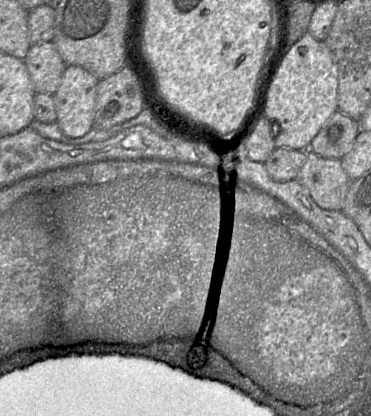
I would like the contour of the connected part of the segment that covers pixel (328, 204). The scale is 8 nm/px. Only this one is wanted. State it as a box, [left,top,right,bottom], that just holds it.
[297,151,350,210]

